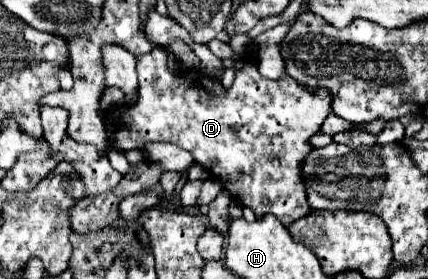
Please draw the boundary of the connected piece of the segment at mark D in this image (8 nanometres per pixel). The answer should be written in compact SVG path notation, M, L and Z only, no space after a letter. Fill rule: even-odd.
M153 49L153 53L145 53L141 57L137 57L137 73L139 73L139 97L137 97L137 103L133 105L119 105L119 107L113 107L111 111L105 111L105 131L109 133L109 147L113 149L119 149L119 151L129 151L129 149L143 149L147 143L173 143L173 145L179 145L181 149L189 151L195 159L195 163L199 163L201 167L211 171L215 177L219 177L219 181L223 185L227 185L229 189L227 191L233 191L231 187L235 183L241 183L241 189L237 189L237 195L233 195L235 199L239 199L245 207L251 207L253 213L257 217L263 217L265 213L273 213L285 227L289 227L293 221L305 217L311 213L311 207L309 207L309 201L307 201L307 193L305 193L305 181L301 177L301 161L305 161L305 157L313 151L313 147L309 145L309 139L321 131L321 125L323 121L327 119L327 115L331 113L331 93L327 89L309 89L297 81L293 81L293 77L285 75L283 79L267 79L259 73L257 69L257 61L255 59L247 59L245 65L237 71L235 75L235 81L229 89L225 89L221 85L221 77L207 77L207 83L203 81L203 77L189 77L185 73L171 73L167 69L167 53L163 49Z

